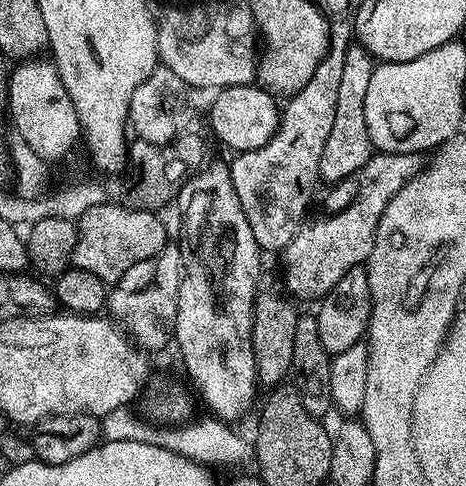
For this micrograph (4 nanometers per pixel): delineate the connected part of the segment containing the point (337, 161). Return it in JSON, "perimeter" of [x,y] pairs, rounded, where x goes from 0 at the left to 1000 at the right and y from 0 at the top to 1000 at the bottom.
{"perimeter":[[[749,95],[725,173],[717,265],[708,265],[708,282],[700,282],[700,307],[691,307],[691,331],[682,331],[687,364],[697,379],[727,377],[732,368],[751,364],[751,356],[777,348],[777,340],[785,340],[785,331],[803,317],[794,274],[785,265],[785,183],[794,175],[800,136],[798,111],[783,97]]]}

